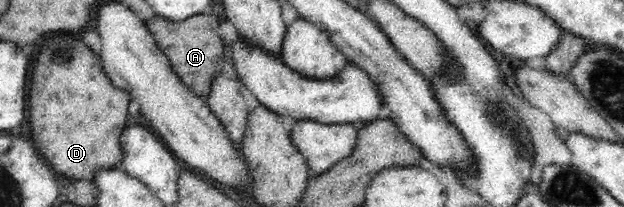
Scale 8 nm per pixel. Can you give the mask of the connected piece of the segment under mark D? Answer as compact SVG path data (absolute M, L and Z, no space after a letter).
M73 41L67 61L55 63L49 49L41 51L31 69L29 127L35 145L55 172L71 181L92 179L97 168L122 163L121 131L125 129L130 93L113 87L97 55L81 41Z

